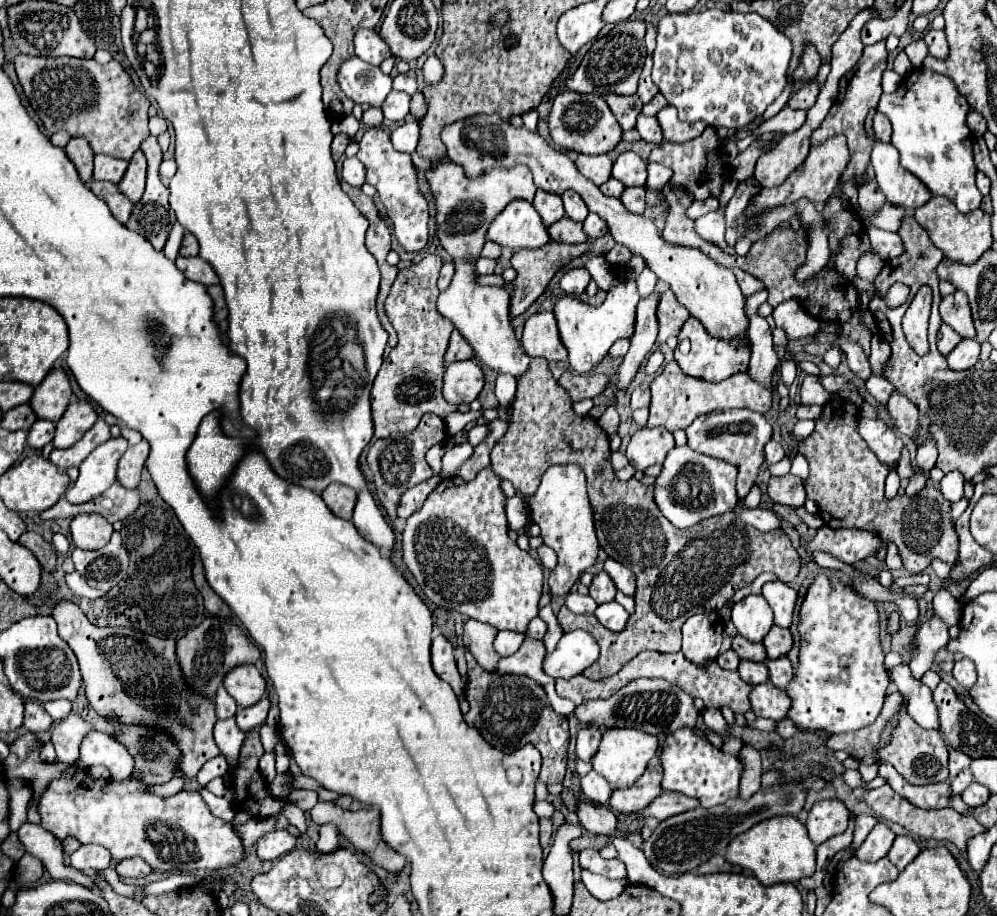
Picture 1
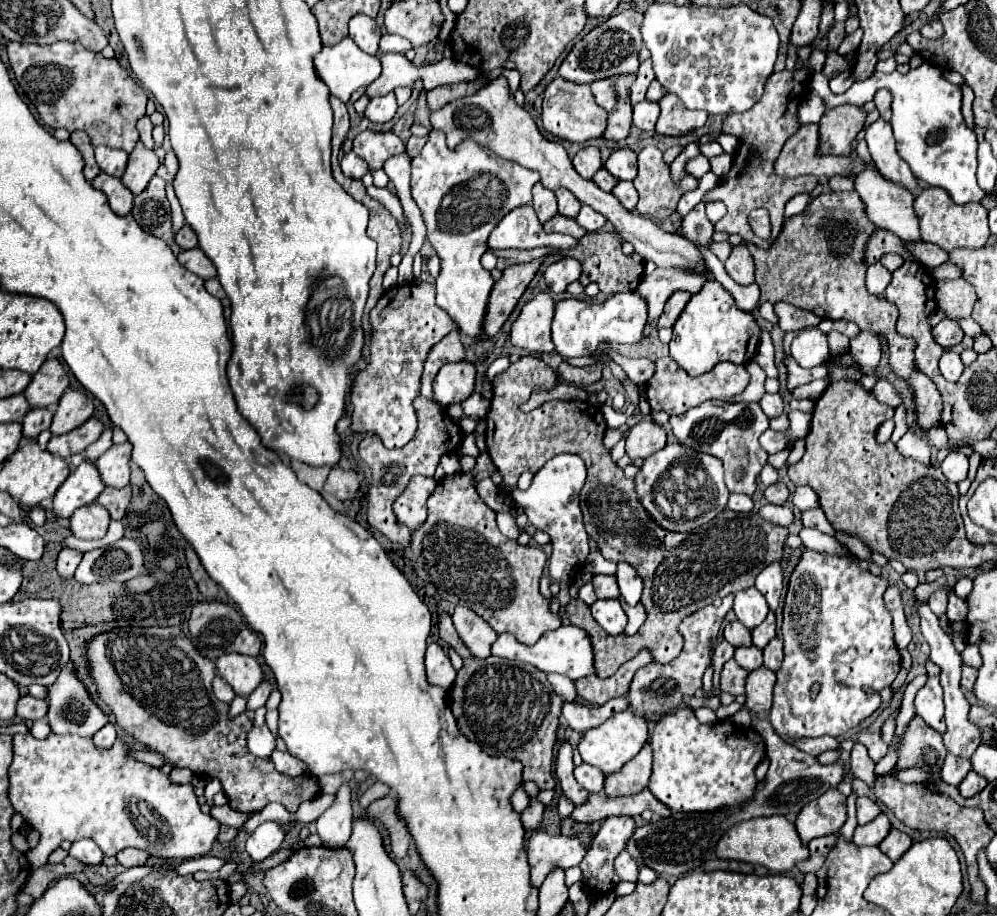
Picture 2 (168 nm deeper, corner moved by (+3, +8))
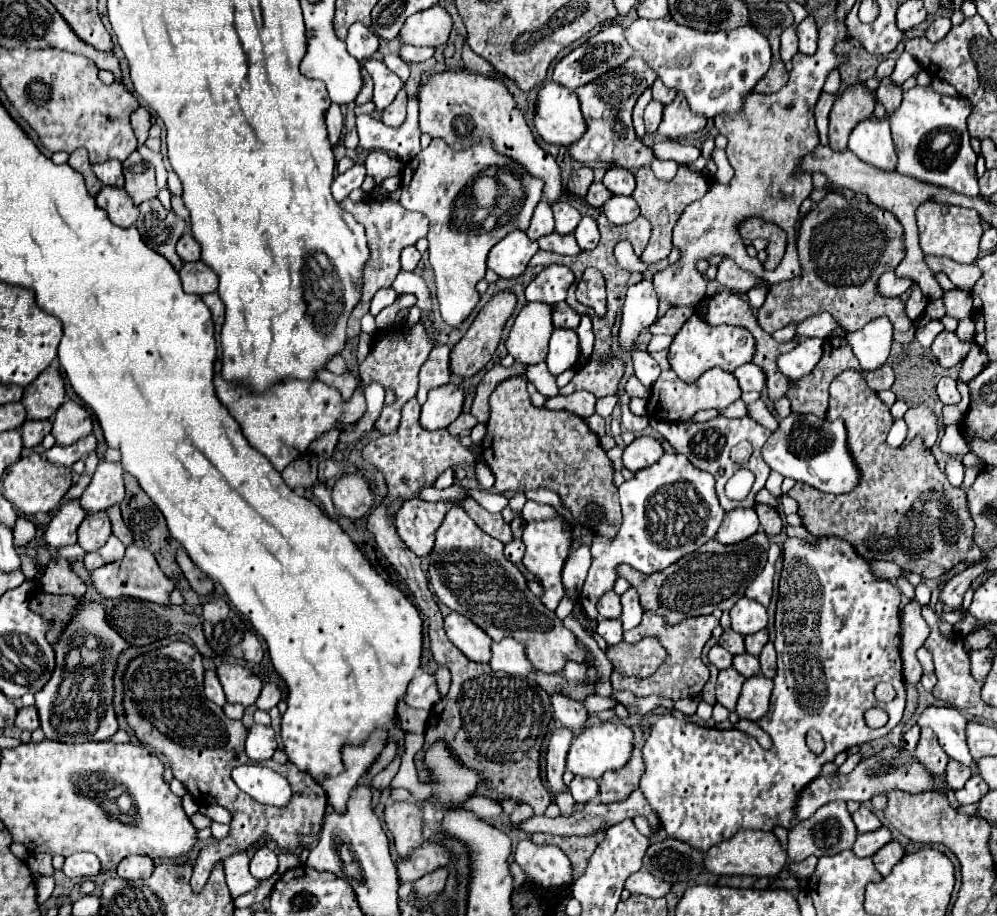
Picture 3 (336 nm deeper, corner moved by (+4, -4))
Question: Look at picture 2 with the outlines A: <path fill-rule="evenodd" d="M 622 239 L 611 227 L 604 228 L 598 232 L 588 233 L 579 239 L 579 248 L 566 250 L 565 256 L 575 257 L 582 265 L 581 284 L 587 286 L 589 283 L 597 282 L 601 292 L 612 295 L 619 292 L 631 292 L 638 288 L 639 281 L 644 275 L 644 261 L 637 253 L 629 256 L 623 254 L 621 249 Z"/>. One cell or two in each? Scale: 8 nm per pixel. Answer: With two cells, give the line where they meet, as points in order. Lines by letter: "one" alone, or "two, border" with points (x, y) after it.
A: one

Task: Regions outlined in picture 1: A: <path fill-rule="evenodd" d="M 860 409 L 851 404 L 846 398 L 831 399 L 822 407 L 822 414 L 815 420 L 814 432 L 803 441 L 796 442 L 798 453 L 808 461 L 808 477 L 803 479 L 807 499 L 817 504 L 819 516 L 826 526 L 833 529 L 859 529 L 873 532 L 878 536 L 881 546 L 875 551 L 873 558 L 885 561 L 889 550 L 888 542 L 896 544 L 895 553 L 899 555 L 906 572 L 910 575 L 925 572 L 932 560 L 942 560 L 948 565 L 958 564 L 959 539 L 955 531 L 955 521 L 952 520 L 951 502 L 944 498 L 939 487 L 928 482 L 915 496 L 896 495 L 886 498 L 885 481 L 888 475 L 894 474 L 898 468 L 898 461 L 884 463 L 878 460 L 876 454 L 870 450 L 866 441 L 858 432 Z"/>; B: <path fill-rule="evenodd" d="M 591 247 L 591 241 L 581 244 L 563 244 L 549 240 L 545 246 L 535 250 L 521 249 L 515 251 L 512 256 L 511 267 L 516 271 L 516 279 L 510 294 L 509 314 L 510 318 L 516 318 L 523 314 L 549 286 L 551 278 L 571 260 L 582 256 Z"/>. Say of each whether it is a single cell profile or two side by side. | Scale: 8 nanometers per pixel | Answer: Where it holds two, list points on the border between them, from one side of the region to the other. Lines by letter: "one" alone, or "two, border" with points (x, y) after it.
A: one
B: one

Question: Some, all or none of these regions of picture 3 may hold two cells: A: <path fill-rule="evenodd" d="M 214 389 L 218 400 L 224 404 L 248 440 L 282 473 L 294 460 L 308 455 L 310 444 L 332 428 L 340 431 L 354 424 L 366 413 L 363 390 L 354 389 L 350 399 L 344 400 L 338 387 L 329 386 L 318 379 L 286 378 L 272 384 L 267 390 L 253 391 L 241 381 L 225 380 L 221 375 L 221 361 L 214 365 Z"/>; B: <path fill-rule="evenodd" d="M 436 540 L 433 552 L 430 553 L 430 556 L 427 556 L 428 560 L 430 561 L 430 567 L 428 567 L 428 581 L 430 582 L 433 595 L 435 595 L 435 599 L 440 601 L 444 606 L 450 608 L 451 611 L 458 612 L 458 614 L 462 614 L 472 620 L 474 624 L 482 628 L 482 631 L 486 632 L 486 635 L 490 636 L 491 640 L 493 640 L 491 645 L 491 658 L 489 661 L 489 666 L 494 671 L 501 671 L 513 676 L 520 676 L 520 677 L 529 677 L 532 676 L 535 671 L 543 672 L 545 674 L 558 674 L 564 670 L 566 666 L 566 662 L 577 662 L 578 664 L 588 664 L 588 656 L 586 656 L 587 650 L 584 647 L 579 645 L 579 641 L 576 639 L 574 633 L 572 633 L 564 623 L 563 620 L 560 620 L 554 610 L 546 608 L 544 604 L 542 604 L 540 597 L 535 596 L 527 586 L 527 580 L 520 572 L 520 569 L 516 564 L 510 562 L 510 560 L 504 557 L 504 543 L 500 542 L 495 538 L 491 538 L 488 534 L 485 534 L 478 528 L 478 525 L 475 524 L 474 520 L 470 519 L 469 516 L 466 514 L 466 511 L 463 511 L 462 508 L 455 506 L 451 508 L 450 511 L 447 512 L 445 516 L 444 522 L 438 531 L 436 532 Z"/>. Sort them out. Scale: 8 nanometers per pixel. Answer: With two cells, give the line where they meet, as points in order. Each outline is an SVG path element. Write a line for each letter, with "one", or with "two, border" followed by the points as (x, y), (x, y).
A: one
B: two, border (493, 641), (497, 641), (504, 636), (518, 639), (524, 645), (524, 654), (535, 670)

